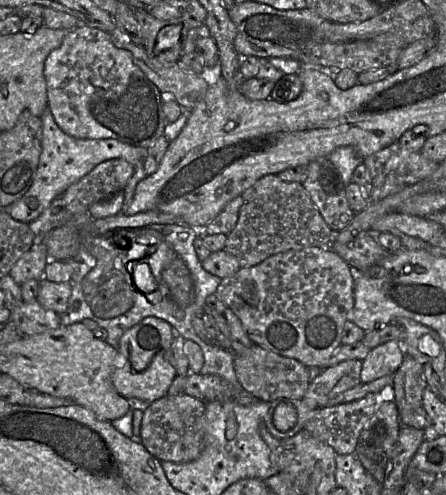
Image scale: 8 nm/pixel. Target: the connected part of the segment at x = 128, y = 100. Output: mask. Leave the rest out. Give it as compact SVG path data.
M80 25L67 32L62 44L50 52L44 65L44 76L47 85L48 107L59 127L68 135L78 139L116 139L131 146L149 148L159 137L164 135L165 127L168 123L163 113L163 95L158 87L150 81L143 71L134 63L130 51L118 48L113 42L113 33L109 33L98 28L87 25Z

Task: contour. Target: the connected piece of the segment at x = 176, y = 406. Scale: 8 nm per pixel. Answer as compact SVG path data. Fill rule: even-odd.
M182 393L164 396L143 411L140 439L145 449L159 461L188 463L199 457L204 448L205 404L202 400Z

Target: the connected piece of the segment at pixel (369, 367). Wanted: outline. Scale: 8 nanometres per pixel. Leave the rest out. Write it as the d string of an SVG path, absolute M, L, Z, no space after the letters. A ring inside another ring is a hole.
M389 341L373 348L362 361L361 383L369 383L387 375L393 375L405 356L398 341Z

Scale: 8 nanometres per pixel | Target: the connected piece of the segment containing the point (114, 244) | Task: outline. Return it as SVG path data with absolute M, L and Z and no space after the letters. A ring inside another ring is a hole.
M90 213L72 218L65 224L75 225L81 236L81 246L73 258L77 264L77 274L74 274L72 295L68 302L68 309L60 315L61 326L81 323L84 319L95 321L99 327L108 333L106 342L118 350L122 335L131 327L147 317L155 317L171 325L177 335L185 340L192 340L201 348L204 364L200 373L203 375L217 375L232 386L238 386L233 360L234 353L219 345L211 345L201 340L192 327L192 319L204 313L206 298L216 293L221 279L207 272L198 259L194 241L201 235L200 231L185 225L154 224L146 227L114 230L105 235L92 233L92 217Z

